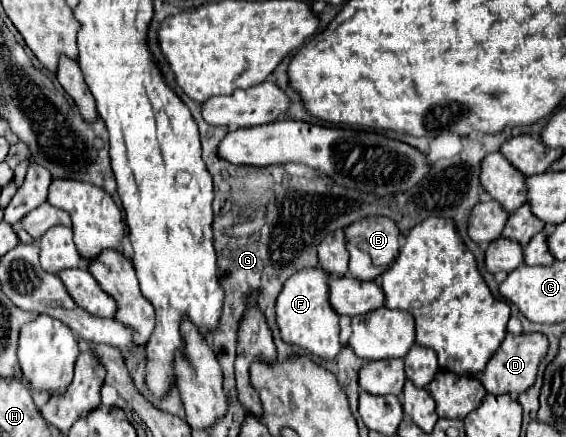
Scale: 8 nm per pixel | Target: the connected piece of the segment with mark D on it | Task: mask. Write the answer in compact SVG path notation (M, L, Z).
M507 333L507 337L503 339L499 349L491 357L491 361L487 363L485 371L479 373L477 377L483 383L483 387L487 389L487 393L493 393L493 395L517 393L519 395L535 383L539 363L547 355L547 347L549 347L549 341L543 333L519 333L519 335Z

